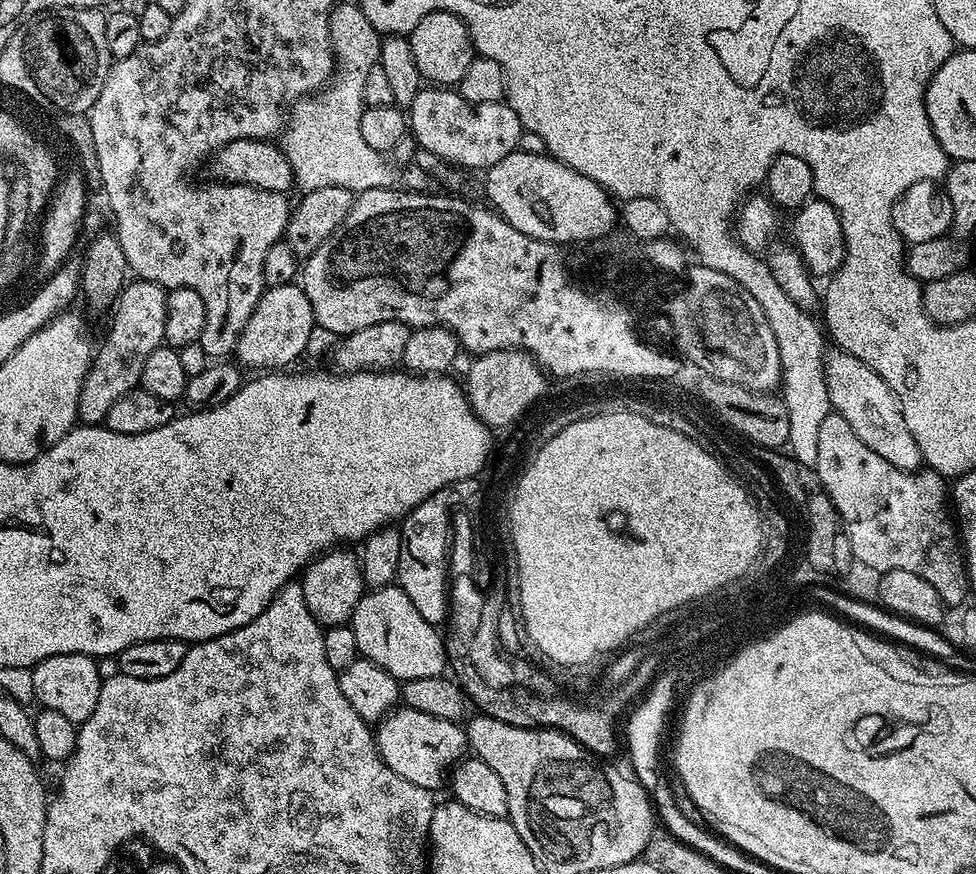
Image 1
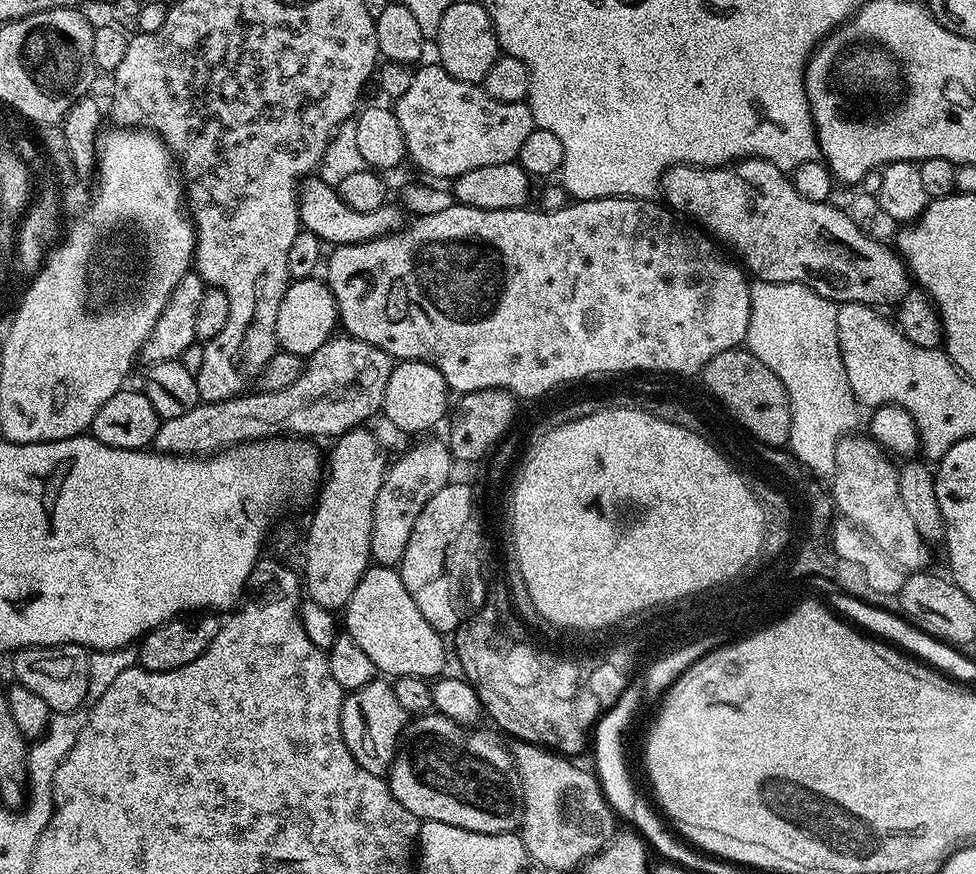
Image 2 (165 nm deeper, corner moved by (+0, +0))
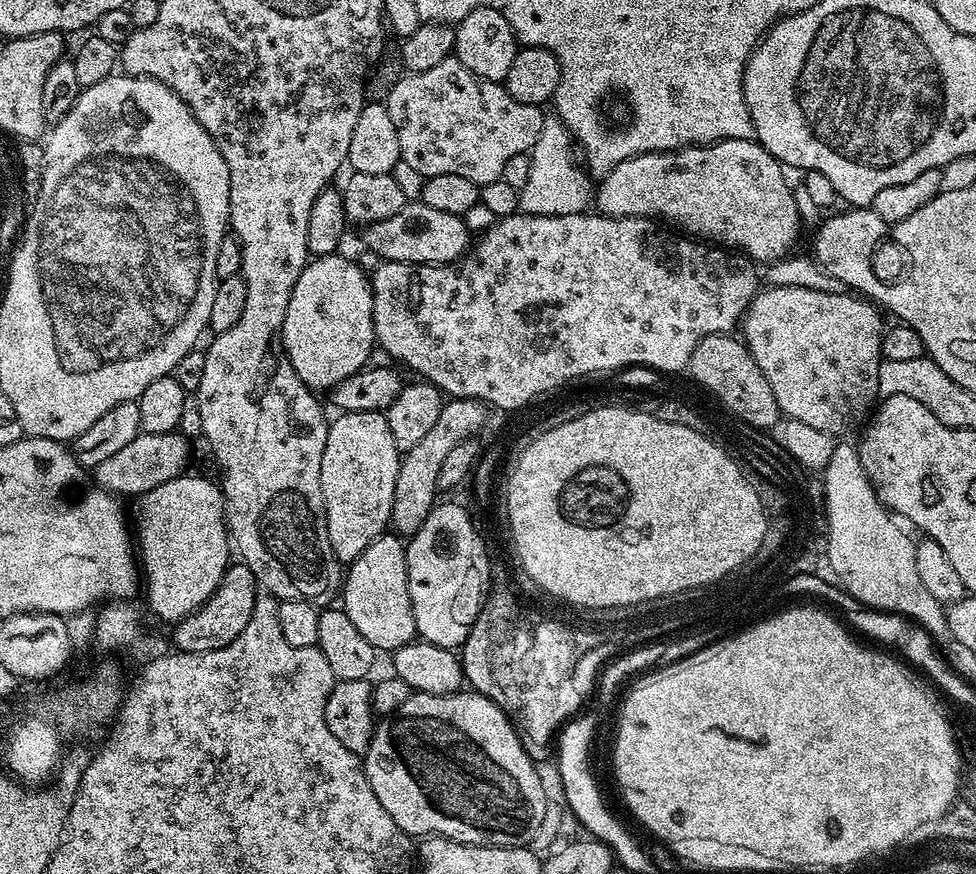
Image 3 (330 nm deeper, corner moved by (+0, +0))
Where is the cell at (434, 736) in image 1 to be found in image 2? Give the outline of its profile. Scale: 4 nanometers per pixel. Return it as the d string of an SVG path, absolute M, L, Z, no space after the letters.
M377 678L345 695L340 715L342 738L362 770L375 776L384 776L392 767L392 760L400 746L400 736L404 733L409 719L410 713L402 710L398 698L394 698L391 683L387 679Z

